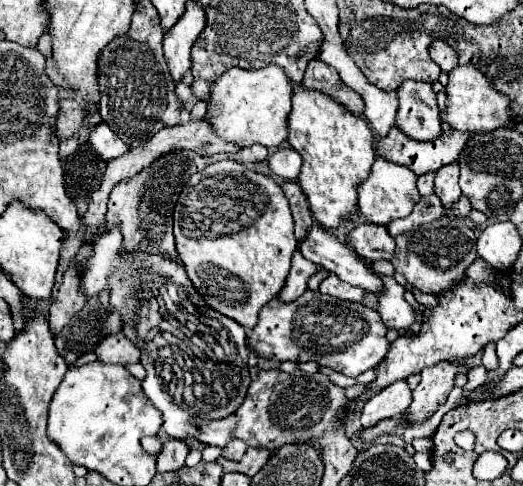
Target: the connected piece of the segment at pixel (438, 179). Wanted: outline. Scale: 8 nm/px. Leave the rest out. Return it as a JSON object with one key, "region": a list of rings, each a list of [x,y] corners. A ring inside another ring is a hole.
{"region":[[[451,163],[451,165],[435,171],[435,195],[441,199],[445,209],[451,209],[451,205],[461,197],[457,163]]]}

